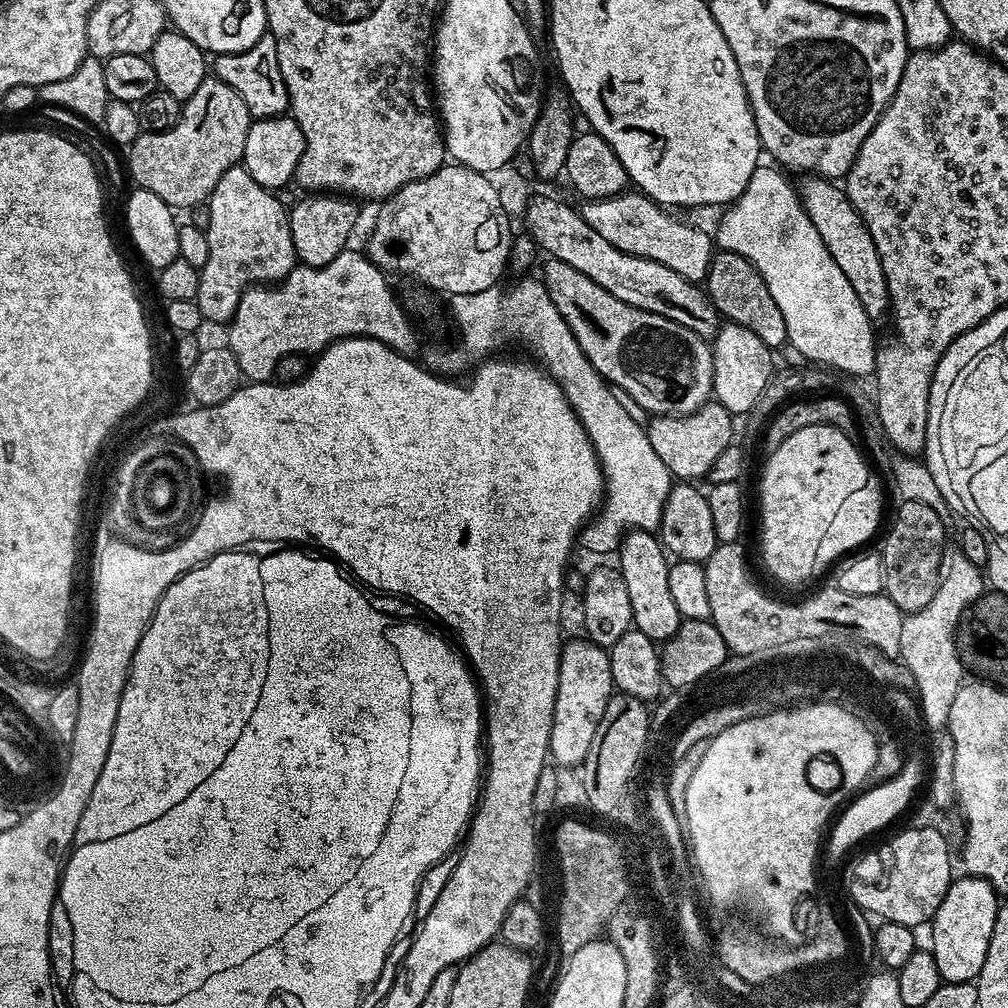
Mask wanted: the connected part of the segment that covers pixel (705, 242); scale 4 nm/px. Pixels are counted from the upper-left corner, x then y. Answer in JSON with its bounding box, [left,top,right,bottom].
[578,190,716,284]

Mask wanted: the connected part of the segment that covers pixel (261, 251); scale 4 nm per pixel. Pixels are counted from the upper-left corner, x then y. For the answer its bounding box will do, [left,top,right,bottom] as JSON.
[195,166,297,325]

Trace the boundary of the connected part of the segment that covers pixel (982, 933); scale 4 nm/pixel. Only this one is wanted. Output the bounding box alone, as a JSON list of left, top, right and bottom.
[930,874,998,984]

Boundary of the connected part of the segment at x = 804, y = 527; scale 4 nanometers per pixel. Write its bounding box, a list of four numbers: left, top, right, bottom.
[760,426,869,584]

